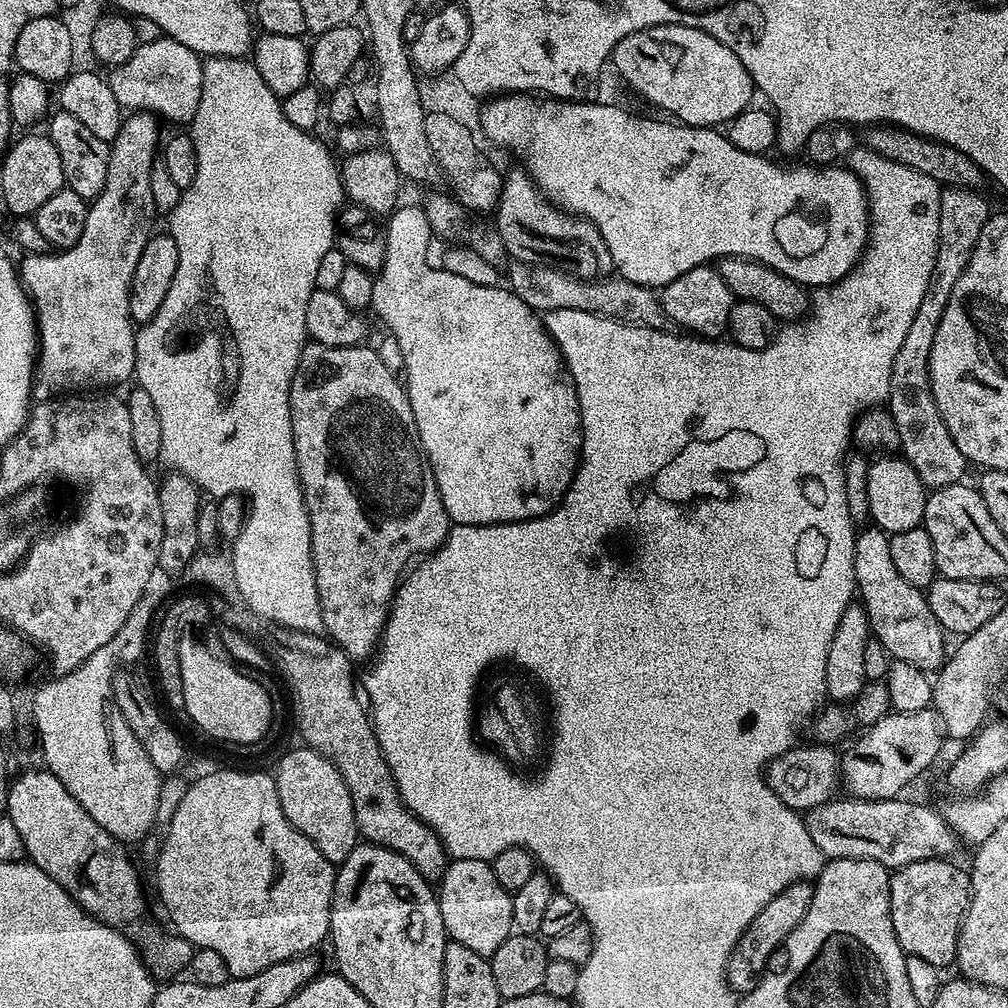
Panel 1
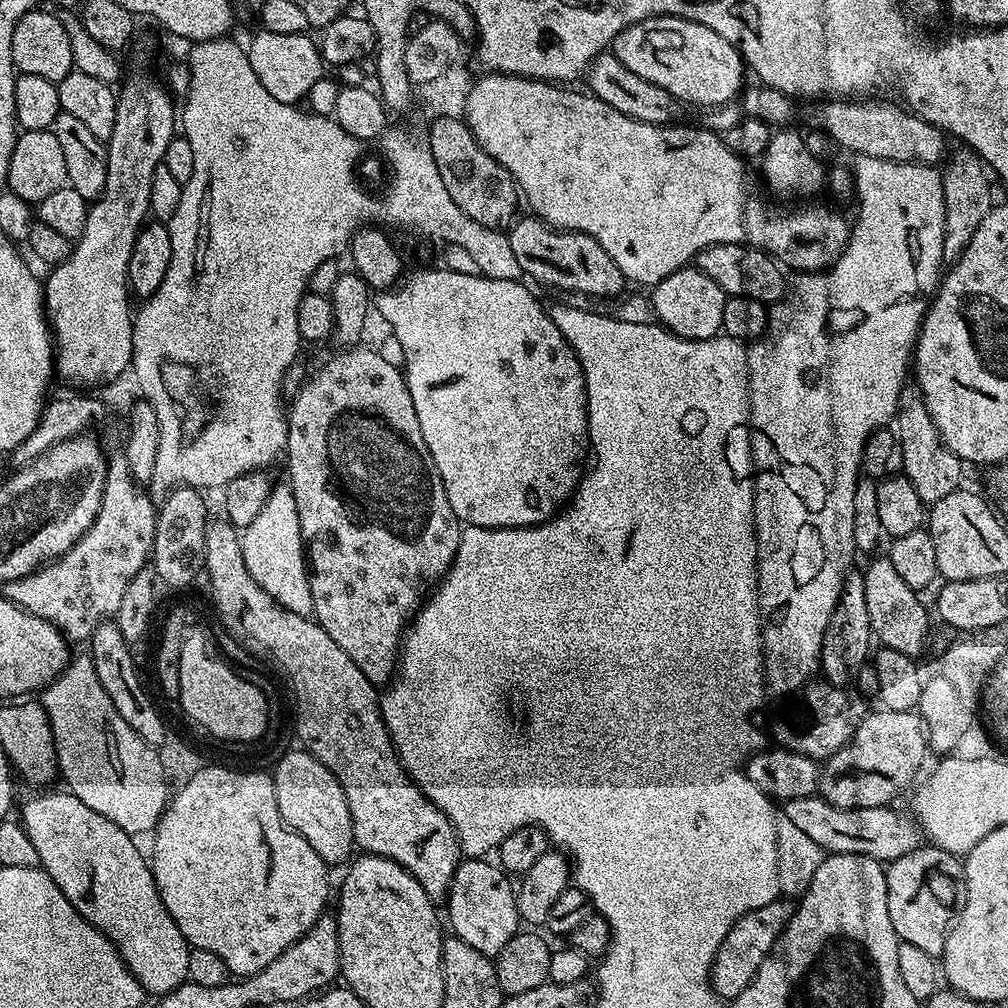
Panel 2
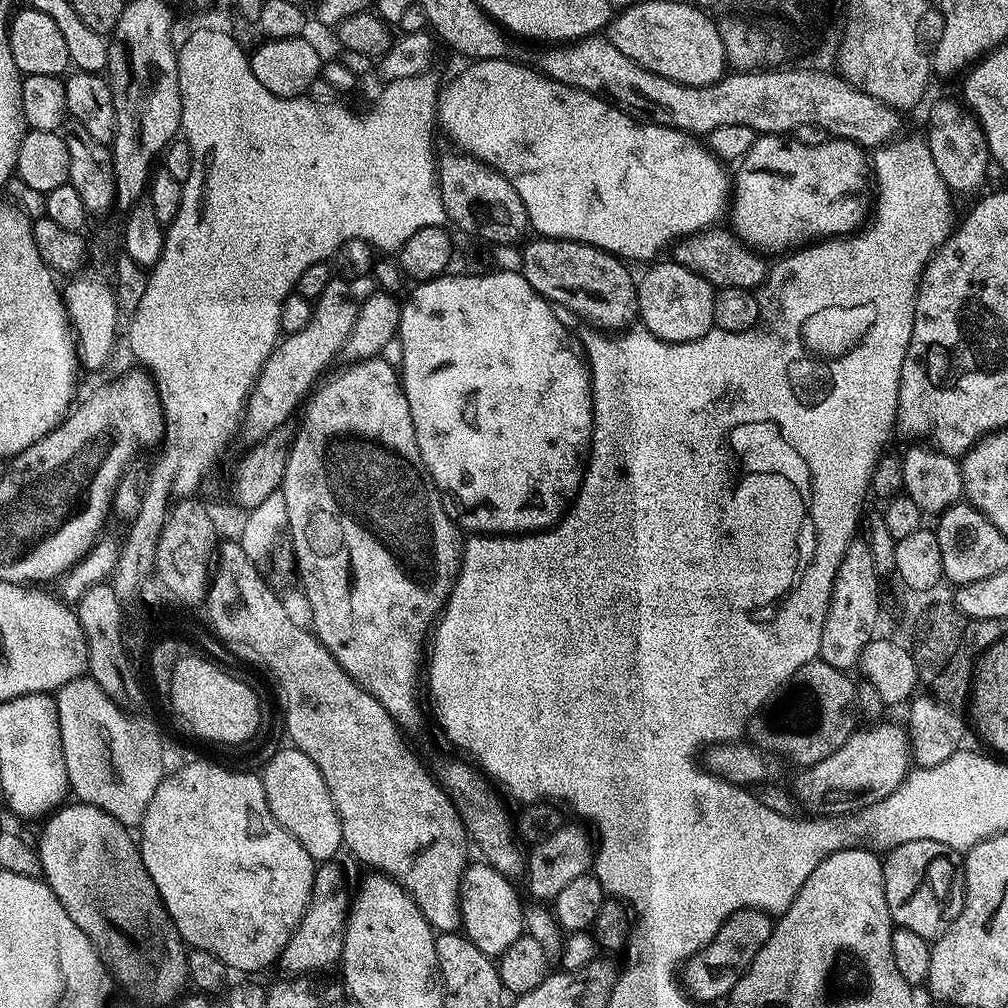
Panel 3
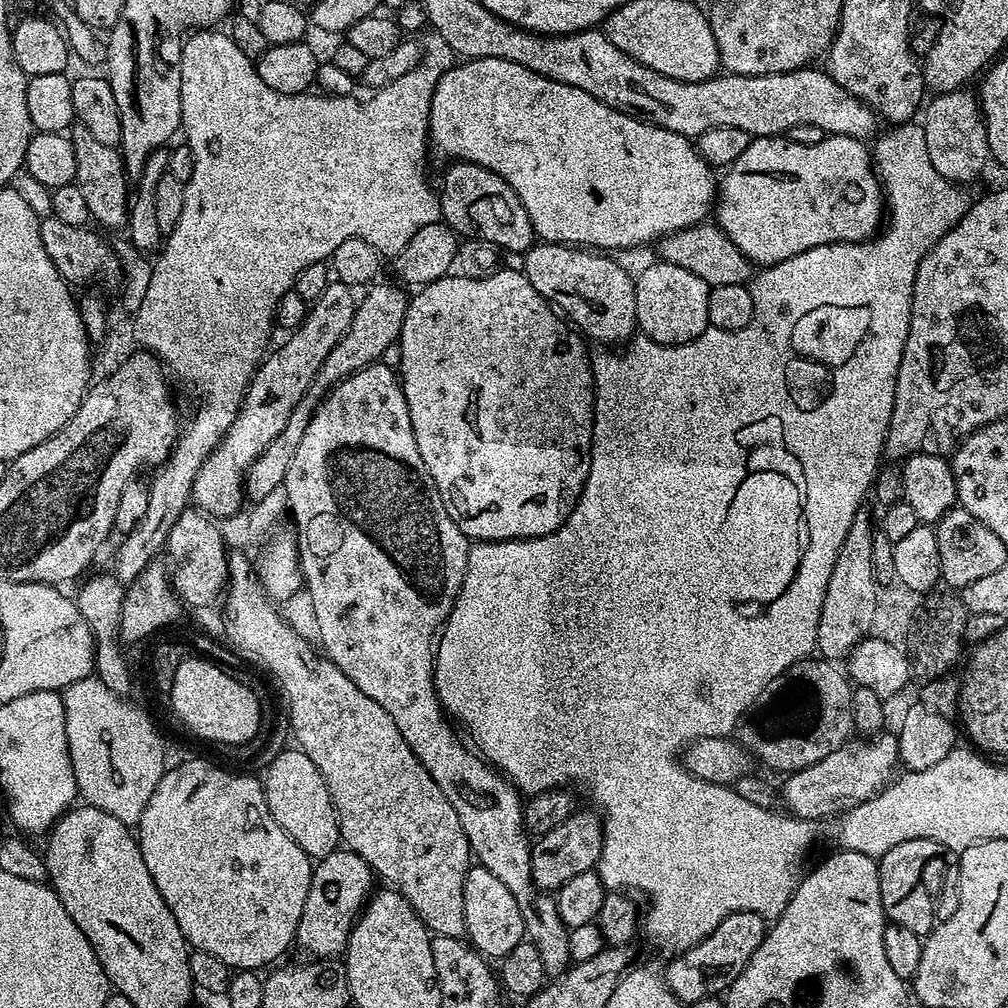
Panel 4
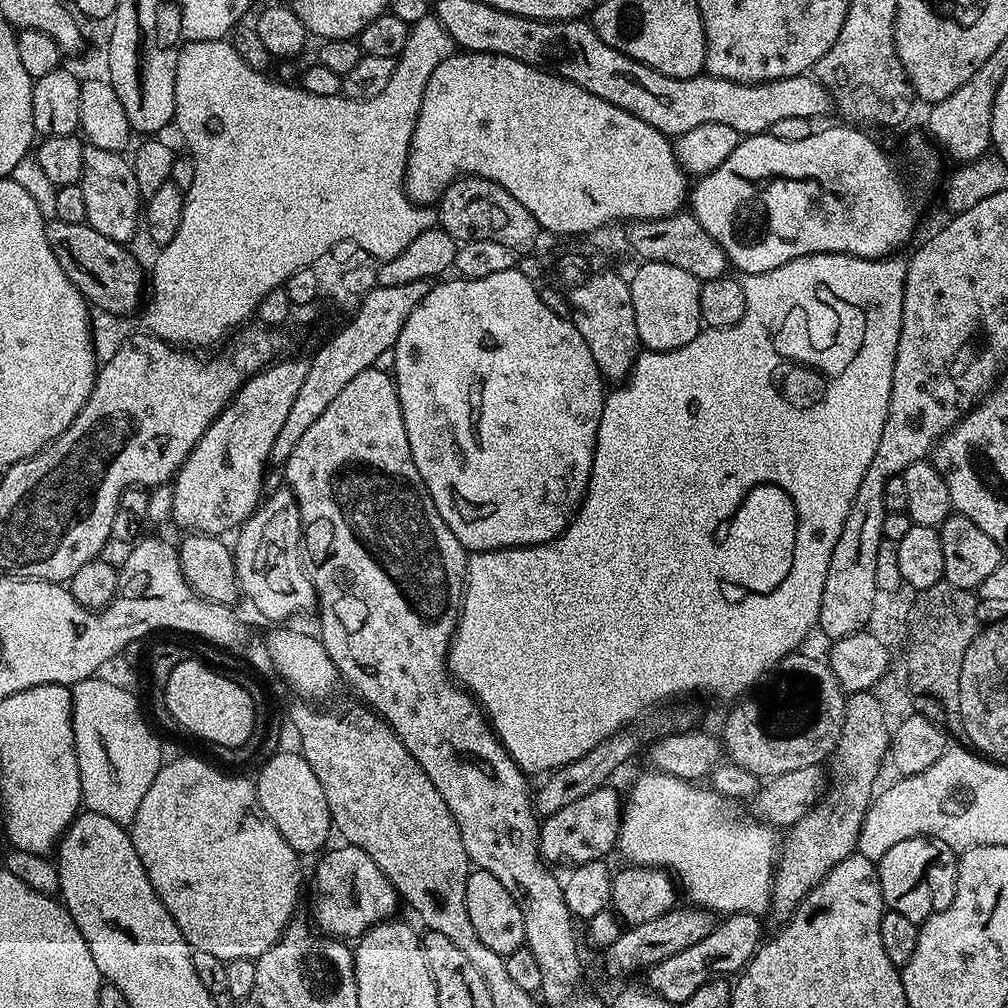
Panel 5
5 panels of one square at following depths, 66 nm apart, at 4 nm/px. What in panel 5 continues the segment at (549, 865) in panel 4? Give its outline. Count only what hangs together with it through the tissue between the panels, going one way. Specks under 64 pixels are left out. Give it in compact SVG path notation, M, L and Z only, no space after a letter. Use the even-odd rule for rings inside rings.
M612 786L595 788L576 802L570 802L570 806L562 806L562 810L543 817L540 826L540 854L552 866L556 866L559 860L567 866L604 860L607 852L617 847L621 815L621 793L619 796Z

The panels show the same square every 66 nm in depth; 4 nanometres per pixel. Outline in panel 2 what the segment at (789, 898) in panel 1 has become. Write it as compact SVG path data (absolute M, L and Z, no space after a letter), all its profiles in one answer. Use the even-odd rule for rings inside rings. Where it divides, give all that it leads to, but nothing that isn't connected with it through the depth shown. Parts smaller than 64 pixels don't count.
M775 900L766 906L758 906L758 910L747 912L742 918L734 922L734 926L722 938L722 946L718 946L718 954L712 960L710 983L713 992L721 1000L733 1000L758 974L758 966L762 966L764 959L772 953L774 942L784 933L784 927L794 911L791 903Z

